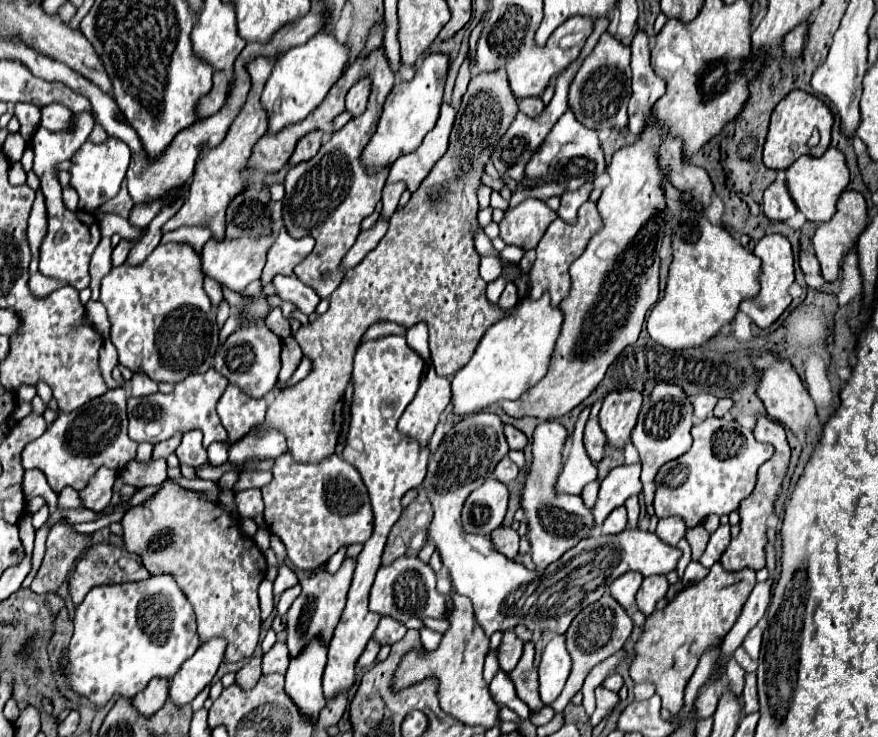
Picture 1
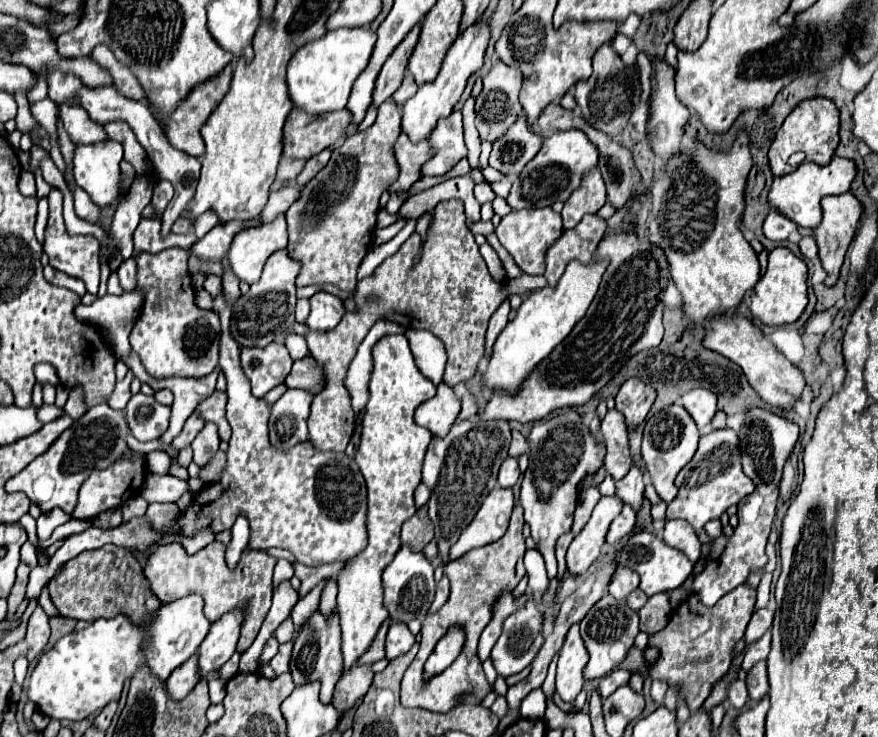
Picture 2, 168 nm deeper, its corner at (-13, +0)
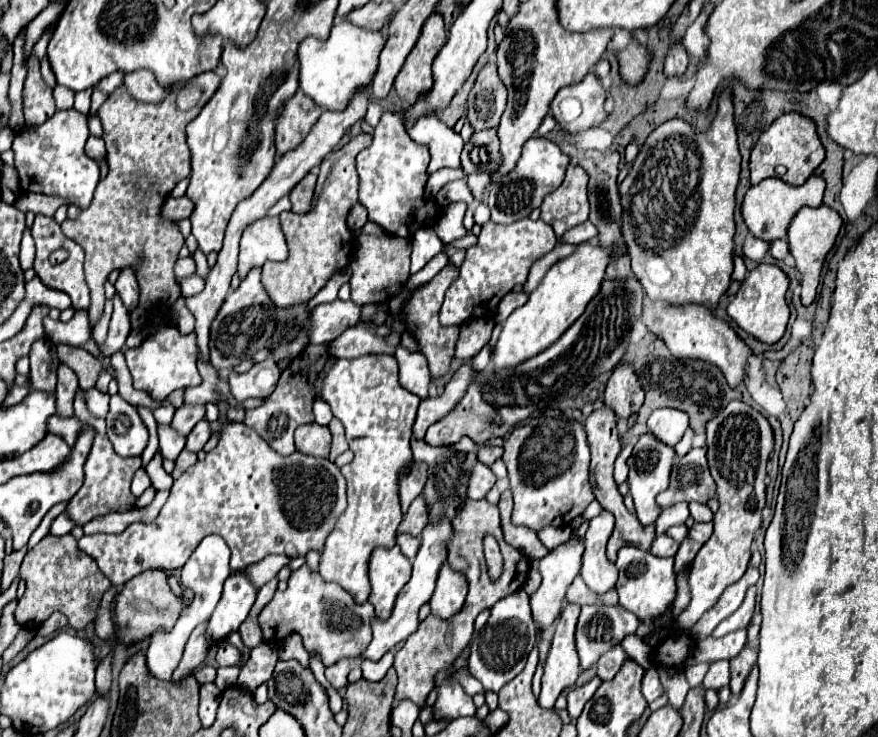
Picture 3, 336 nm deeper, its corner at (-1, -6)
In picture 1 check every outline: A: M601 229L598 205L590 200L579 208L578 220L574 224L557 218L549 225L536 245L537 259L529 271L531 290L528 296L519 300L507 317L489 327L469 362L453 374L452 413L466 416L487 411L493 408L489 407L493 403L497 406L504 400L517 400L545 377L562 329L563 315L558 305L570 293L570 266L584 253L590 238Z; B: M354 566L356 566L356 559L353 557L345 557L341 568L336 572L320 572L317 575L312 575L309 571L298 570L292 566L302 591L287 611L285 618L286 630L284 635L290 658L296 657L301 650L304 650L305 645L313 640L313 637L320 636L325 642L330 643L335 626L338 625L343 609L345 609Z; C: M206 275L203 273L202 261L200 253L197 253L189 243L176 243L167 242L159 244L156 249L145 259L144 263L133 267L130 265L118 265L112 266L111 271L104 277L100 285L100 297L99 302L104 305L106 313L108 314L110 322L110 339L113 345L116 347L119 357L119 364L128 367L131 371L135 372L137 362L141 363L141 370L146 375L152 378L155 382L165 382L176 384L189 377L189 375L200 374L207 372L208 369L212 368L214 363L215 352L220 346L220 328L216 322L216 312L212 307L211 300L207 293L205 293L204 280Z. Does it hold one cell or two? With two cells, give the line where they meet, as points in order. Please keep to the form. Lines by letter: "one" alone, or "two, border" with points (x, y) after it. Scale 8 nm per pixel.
A: two, border (527, 296), (537, 300), (545, 292), (549, 296), (549, 301), (557, 307)
B: one
C: one

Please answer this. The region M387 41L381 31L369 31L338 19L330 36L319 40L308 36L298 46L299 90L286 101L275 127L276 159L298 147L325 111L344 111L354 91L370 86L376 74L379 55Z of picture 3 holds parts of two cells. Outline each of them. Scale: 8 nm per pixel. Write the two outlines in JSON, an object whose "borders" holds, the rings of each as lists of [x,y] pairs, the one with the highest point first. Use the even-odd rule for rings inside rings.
{"borders":[[[[345,19],[335,22],[330,36],[325,40],[306,37],[299,43],[297,50],[299,90],[322,110],[344,111],[354,91],[363,86],[370,86],[386,41],[387,38],[381,31],[369,31]]],[[[298,90],[286,101],[275,127],[276,159],[292,151],[306,139],[322,112],[302,90]]]]}

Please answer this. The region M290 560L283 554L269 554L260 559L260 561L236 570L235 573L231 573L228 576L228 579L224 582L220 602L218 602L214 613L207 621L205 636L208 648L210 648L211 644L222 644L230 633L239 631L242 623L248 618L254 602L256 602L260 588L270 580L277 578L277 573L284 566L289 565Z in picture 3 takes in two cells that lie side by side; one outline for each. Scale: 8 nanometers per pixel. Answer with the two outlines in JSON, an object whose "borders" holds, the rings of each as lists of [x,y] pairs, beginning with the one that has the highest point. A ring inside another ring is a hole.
{"borders":[[[[269,554],[264,556],[260,561],[247,565],[242,569],[236,570],[235,574],[246,575],[250,582],[256,587],[257,590],[277,578],[277,573],[283,569],[284,566],[289,565],[291,559],[283,554]]],[[[231,573],[224,582],[223,593],[207,621],[205,636],[207,647],[222,644],[226,637],[239,631],[248,618],[259,590],[253,586],[246,575]]]]}

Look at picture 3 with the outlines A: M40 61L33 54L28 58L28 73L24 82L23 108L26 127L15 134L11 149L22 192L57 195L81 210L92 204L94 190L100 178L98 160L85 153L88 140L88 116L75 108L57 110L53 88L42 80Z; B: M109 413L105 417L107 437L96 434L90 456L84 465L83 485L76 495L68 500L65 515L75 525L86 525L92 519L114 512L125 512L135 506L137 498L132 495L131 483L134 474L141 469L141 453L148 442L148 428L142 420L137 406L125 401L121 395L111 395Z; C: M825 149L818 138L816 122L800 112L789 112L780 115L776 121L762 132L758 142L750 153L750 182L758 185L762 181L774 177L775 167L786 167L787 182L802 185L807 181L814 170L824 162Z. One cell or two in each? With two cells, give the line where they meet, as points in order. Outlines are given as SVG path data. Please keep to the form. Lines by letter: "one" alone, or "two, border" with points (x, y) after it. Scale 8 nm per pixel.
A: two, border (57, 110), (44, 122), (26, 126)
B: two, border (106, 438), (121, 456), (139, 456)
C: one

